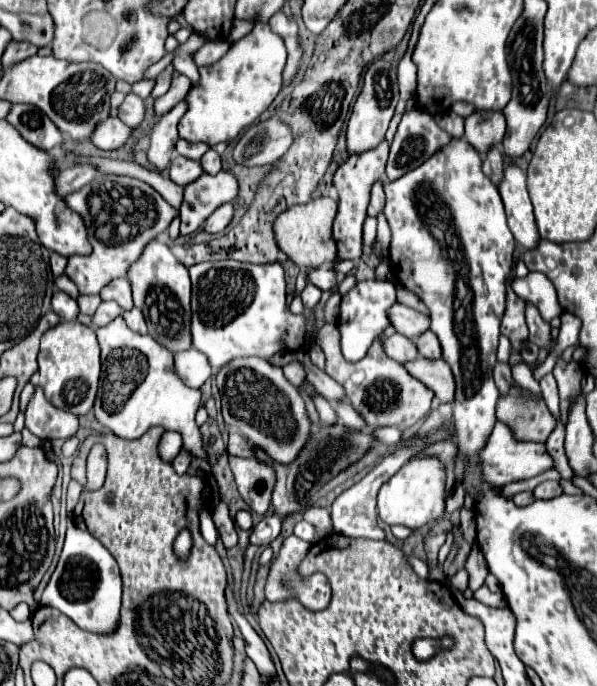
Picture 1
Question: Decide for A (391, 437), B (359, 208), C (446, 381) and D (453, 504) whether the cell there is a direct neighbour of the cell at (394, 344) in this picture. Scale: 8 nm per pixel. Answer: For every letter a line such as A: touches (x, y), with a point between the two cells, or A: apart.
A: apart
B: apart
C: touches (411, 359)
D: apart

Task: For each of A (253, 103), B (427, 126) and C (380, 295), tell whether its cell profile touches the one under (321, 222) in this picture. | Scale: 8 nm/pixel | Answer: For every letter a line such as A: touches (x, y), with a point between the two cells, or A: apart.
A: apart
B: apart
C: apart

